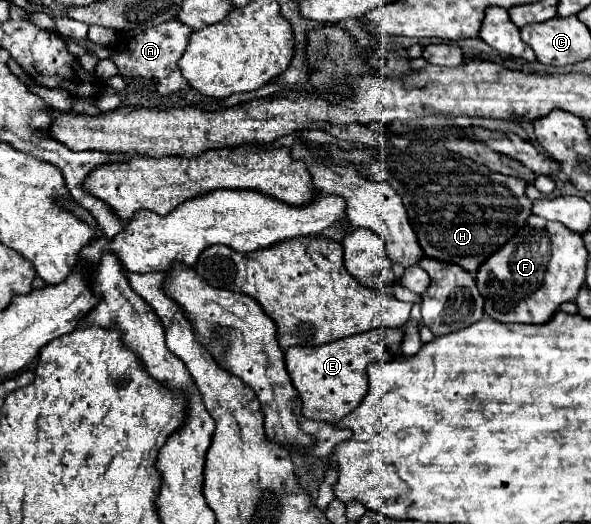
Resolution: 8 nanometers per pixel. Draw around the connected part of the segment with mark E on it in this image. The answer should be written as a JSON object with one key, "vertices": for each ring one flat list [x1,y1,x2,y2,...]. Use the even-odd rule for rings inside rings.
{"vertices":[[374,328,322,346,294,346,284,350,286,370,302,400,302,416,336,424,354,410,368,390,366,368,370,362,386,360,400,350,404,332,400,328]]}

